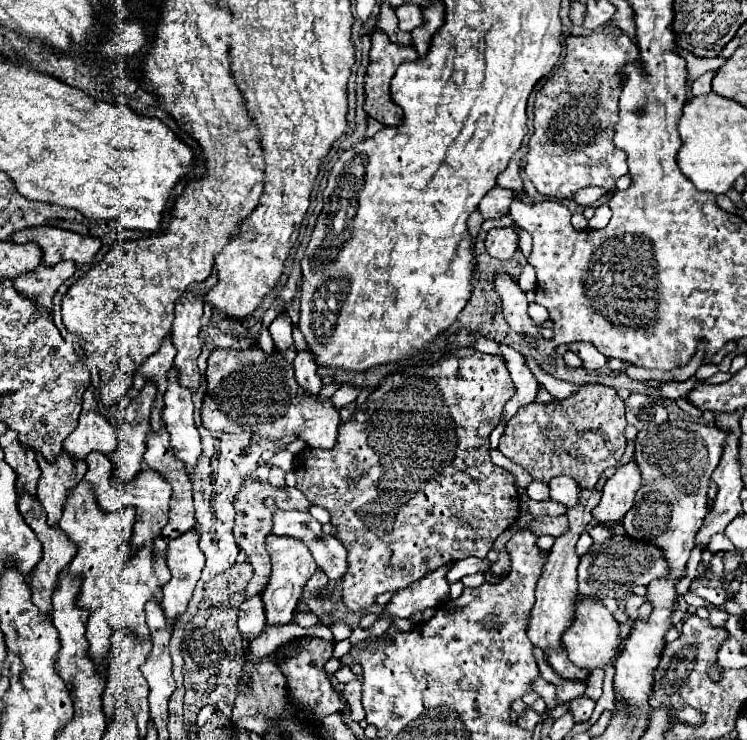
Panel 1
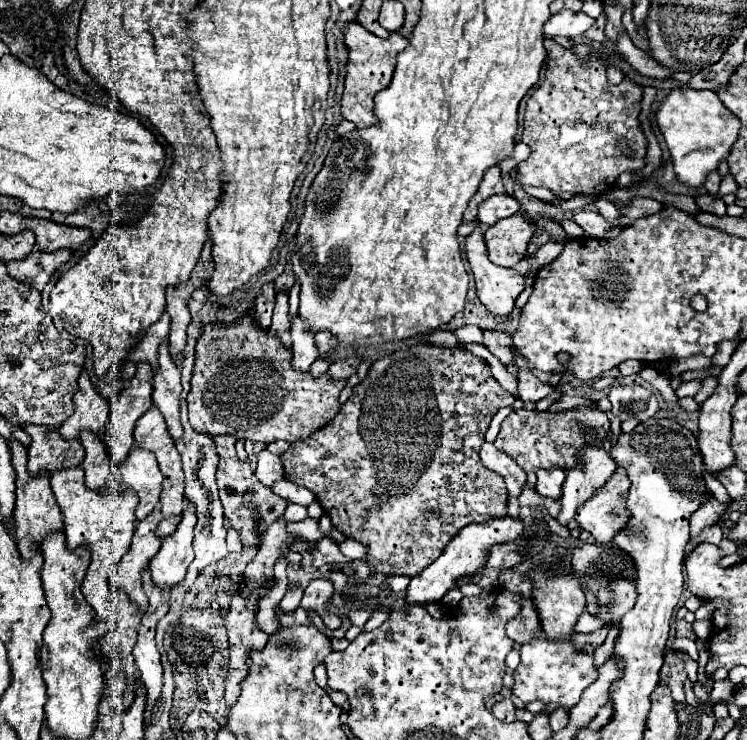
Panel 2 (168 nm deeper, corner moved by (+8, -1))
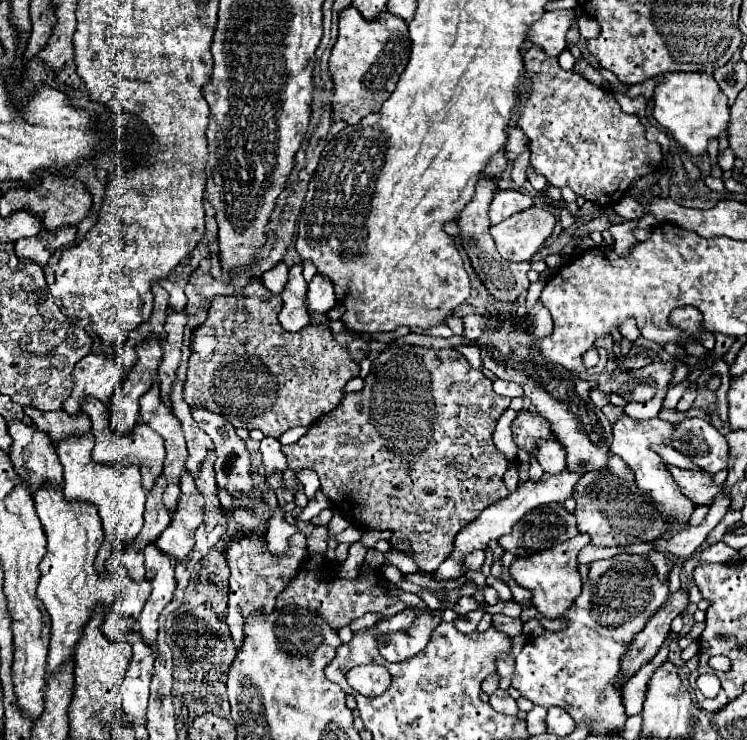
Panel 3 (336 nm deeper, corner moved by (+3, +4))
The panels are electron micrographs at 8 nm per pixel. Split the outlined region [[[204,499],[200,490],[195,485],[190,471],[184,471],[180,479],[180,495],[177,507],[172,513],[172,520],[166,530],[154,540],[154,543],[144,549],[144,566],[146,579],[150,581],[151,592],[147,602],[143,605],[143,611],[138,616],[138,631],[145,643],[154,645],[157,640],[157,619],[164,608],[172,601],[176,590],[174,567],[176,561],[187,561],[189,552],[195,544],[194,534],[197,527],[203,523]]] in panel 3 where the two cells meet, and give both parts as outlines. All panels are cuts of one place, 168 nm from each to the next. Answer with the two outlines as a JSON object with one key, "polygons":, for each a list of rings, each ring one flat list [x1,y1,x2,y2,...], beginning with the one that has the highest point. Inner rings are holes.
{"polygons":[[[184,471,180,479,180,495,172,520,166,530,154,540,154,545,174,558,187,561,195,544,194,534,203,523,204,499,195,485,190,471]],[[151,543,144,549,144,566,146,579,151,584,151,592,138,616,137,627,145,643,153,646,158,636,158,616,172,601,176,590,175,561]]]}

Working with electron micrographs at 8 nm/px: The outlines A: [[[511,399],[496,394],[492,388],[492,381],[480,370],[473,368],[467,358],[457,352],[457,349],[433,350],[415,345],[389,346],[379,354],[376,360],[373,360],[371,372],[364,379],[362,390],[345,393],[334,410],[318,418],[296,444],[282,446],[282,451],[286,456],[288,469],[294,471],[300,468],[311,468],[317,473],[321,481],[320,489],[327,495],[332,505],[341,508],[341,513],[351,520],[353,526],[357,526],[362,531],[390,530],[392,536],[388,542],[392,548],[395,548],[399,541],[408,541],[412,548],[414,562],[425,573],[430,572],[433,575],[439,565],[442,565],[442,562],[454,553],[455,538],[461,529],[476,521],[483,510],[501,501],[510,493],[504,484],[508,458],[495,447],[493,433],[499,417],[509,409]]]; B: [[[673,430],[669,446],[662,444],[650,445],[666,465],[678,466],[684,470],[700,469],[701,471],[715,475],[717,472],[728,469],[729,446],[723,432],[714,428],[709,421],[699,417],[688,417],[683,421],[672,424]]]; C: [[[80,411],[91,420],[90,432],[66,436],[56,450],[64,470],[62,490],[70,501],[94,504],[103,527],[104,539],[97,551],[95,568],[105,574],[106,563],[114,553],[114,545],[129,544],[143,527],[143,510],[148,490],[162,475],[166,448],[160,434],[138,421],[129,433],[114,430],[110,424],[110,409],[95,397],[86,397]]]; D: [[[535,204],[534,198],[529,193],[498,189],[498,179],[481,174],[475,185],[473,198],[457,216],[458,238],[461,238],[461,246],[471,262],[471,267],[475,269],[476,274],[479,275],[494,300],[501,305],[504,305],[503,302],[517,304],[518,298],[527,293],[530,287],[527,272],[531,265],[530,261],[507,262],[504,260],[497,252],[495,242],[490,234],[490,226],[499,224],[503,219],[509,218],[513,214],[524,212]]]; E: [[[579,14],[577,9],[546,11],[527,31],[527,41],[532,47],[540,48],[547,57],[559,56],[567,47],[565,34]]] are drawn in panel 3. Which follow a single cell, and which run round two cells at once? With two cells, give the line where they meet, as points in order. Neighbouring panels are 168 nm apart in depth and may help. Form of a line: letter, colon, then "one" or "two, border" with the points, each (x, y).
A: one
B: two, border (669, 445), (682, 453), (697, 467)
C: two, border (90, 431), (94, 438), (92, 458), (99, 463), (135, 463), (147, 491)
D: two, border (498, 189), (494, 193), (487, 211), (491, 224)
E: one

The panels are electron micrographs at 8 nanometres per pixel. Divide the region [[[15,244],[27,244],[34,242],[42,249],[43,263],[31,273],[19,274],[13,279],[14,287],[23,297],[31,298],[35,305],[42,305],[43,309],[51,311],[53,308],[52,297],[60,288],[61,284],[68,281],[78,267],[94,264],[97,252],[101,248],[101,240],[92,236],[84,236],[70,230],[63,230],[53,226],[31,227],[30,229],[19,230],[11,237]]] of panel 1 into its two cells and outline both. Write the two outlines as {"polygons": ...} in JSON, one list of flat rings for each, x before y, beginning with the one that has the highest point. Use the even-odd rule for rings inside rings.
{"polygons":[[[53,226,19,230,12,235,11,241,15,244,34,242,39,249,42,249,43,263,47,266,54,266,63,261,74,262,77,268,94,264,97,252,101,248,99,238]],[[71,261,58,262,54,266,41,263,31,273,19,274,17,278,14,278,14,287,23,297,35,301,35,305,42,305,43,309,51,311,52,297,61,284,71,278,76,269,77,266]]]}

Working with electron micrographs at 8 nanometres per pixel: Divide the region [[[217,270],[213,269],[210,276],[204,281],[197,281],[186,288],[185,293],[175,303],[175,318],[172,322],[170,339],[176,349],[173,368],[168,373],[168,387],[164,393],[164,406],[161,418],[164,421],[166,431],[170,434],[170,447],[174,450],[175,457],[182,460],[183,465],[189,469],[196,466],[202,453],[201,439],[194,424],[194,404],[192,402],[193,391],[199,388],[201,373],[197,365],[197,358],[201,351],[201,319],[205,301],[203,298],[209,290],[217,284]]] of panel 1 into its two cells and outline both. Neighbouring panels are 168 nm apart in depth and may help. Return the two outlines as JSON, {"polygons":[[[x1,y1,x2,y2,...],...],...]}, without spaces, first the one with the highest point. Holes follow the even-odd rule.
{"polygons":[[[213,269,206,280,190,284,190,286,186,288,185,293,182,293,181,298,178,298,178,301,175,303,175,318,170,331,170,339,176,349,173,367,179,372,179,384,185,386,187,389,192,389,192,391,196,391,196,389,199,388,201,381,197,358,201,351,201,337,199,337,199,333,201,333,200,318,203,316,202,309,205,303,203,298,205,294,217,284,217,281,217,270]],[[175,367,170,368,167,383,161,418,170,434,170,447,175,457,182,460,187,470,193,469,202,453,200,435,194,424,193,391,179,384,179,372]]]}

